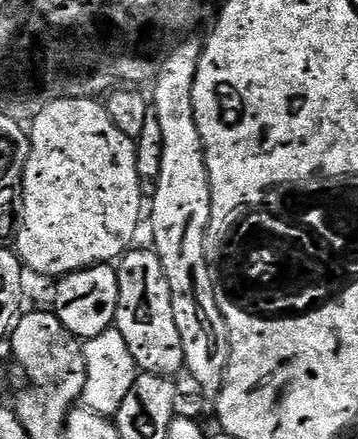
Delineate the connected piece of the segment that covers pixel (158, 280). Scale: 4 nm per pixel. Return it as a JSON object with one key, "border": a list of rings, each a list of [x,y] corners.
{"border":[[[129,249],[118,262],[118,312],[114,326],[122,332],[122,340],[126,340],[143,373],[172,378],[184,370],[184,353],[182,336],[178,336],[178,324],[174,320],[170,284],[155,249],[136,249]]]}

